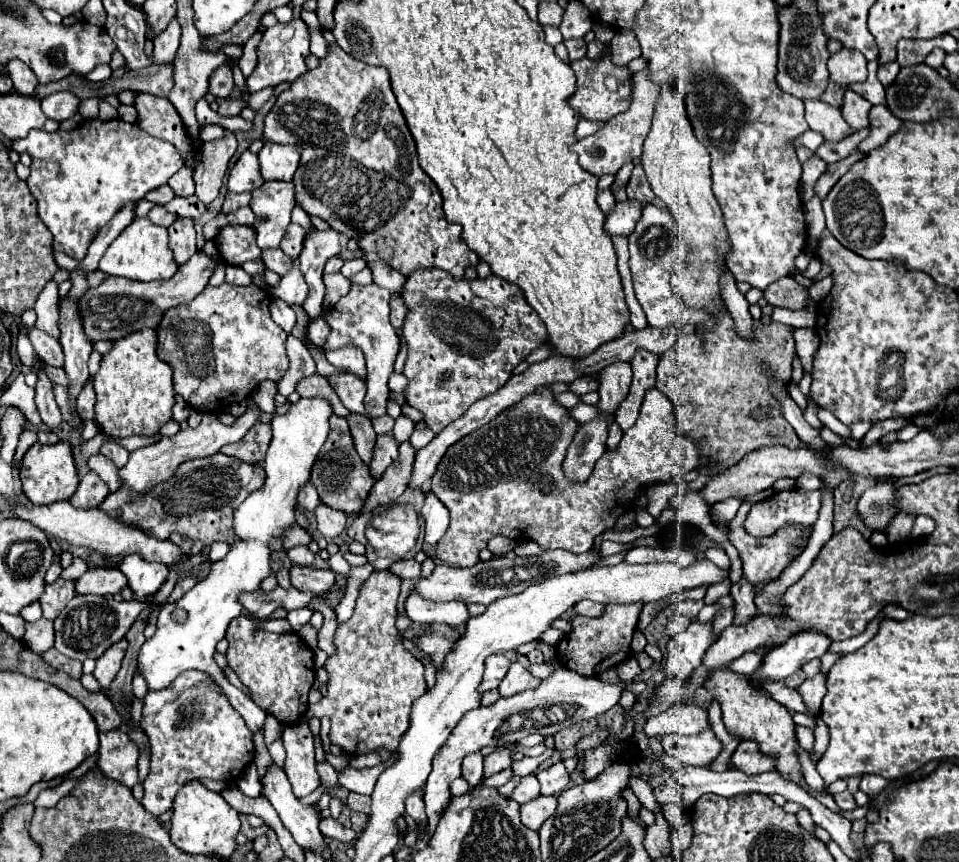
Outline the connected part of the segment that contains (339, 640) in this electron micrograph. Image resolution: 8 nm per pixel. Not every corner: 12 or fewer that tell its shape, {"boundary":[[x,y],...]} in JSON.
{"boundary":[[375,570],[327,658],[331,720],[347,756],[395,752],[423,664],[395,628],[401,578]]}

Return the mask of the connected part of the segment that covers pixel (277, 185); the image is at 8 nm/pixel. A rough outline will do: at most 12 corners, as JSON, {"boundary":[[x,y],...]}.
{"boundary":[[293,182],[251,192],[257,246],[279,248],[295,206]]}

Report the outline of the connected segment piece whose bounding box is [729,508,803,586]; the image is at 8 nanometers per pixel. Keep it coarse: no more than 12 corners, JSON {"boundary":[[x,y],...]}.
{"boundary":[[745,510],[729,524],[729,542],[743,560],[743,578],[775,580],[803,529],[785,526],[771,538],[745,532]]}

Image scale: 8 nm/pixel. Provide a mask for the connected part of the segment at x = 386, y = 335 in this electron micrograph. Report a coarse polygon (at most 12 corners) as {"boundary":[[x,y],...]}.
{"boundary":[[353,284],[325,314],[325,348],[355,344],[365,408],[385,414],[399,352],[391,292]]}

